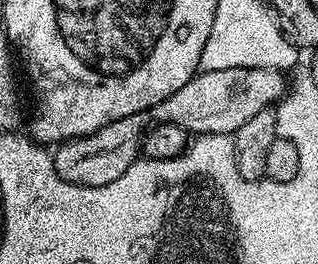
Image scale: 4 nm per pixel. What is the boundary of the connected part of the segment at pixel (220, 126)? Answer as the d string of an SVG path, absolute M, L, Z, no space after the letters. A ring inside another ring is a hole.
M274 66L199 71L183 88L176 90L176 94L164 98L164 102L149 112L137 112L123 120L105 124L90 136L62 141L52 152L56 174L60 174L64 182L72 182L76 186L108 186L108 182L116 182L116 178L120 178L120 174L139 159L142 137L152 121L175 124L188 134L229 136L238 132L244 122L256 118L260 110L277 105L287 88L287 77L285 80Z

